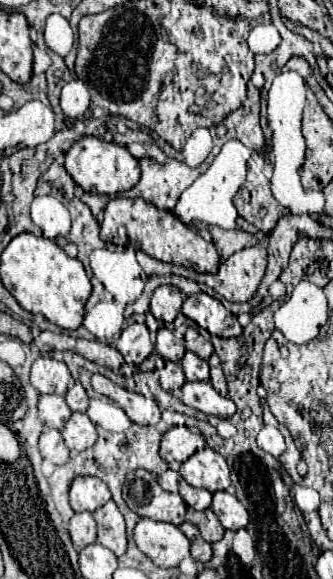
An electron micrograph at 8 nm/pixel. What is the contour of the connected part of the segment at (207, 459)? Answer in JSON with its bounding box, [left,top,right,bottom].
[179,446,231,492]

